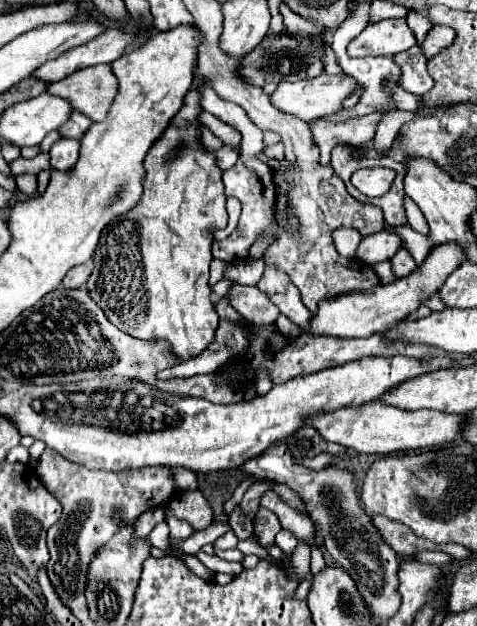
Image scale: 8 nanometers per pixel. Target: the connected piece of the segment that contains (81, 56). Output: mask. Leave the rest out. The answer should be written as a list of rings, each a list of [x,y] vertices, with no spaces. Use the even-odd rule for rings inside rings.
[[[105,29],[101,37],[95,37],[89,41],[89,45],[79,45],[77,49],[69,49],[69,53],[63,53],[57,57],[57,61],[49,61],[33,73],[35,79],[41,81],[61,81],[73,71],[99,65],[99,63],[113,63],[117,57],[123,55],[123,49],[127,45],[133,45],[135,35],[125,33],[123,29]]]

